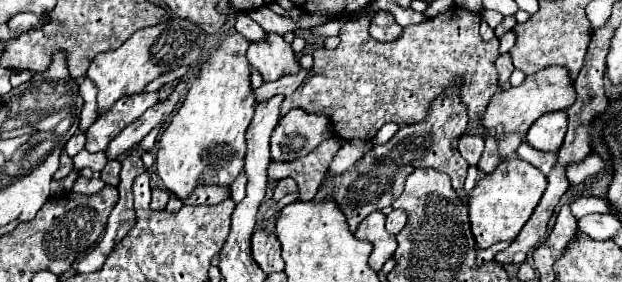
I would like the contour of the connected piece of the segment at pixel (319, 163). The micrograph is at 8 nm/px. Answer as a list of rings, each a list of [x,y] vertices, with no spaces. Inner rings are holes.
[[[328,137],[318,145],[314,151],[310,151],[306,157],[298,157],[298,161],[272,161],[268,165],[268,181],[280,181],[284,177],[292,177],[298,183],[300,199],[310,201],[314,199],[330,161],[340,149],[338,137]]]

